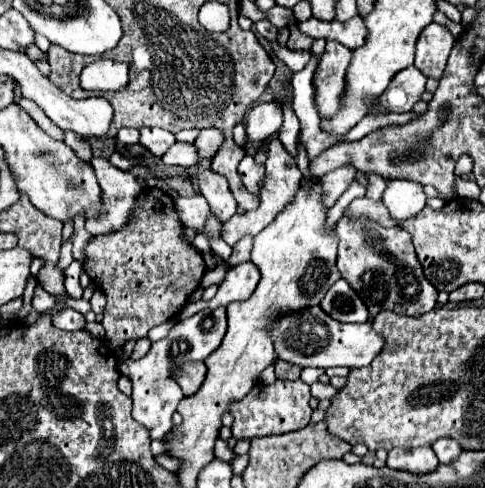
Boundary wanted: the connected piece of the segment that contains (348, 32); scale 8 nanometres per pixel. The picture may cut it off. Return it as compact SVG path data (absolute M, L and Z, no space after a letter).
M357 16L355 20L349 20L349 22L339 22L339 20L321 22L321 20L309 18L305 22L299 22L297 28L299 28L299 32L303 32L311 38L337 40L351 50L359 48L367 40L367 28L365 28L364 19L361 16Z

